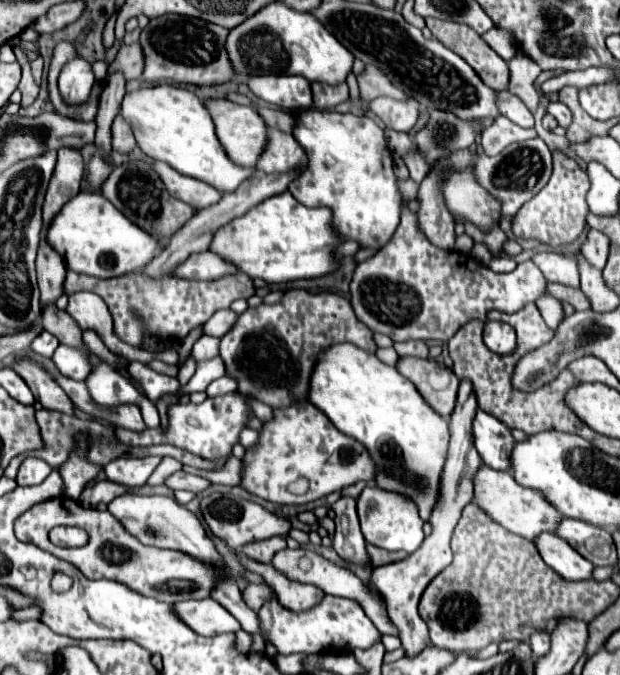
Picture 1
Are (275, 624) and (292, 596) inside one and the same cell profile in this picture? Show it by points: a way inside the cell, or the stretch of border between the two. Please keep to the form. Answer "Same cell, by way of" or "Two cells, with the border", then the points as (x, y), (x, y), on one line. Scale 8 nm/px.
Two cells, with the border (274, 592), (278, 594), (278, 600), (281, 605), (291, 611), (312, 609), (315, 605), (319, 604), (319, 601), (323, 600), (325, 595)

